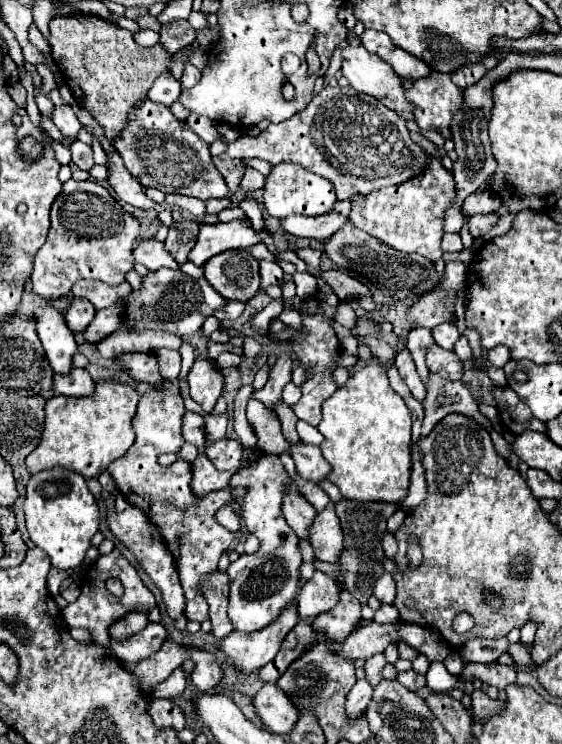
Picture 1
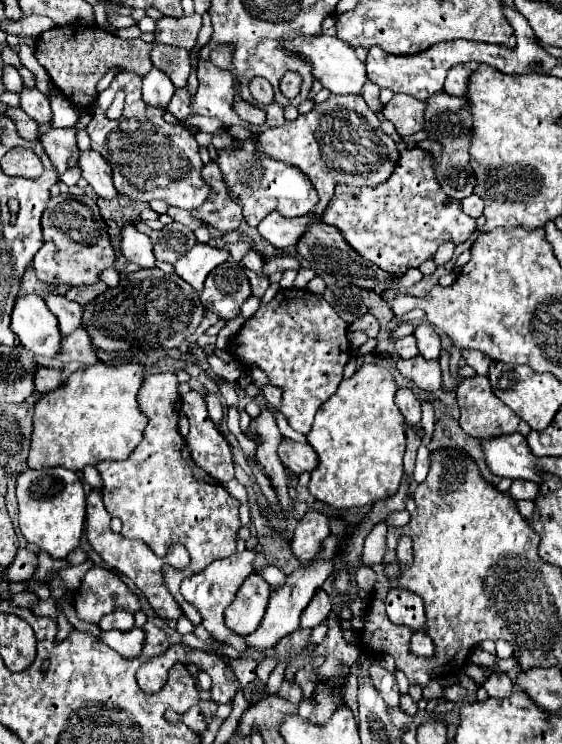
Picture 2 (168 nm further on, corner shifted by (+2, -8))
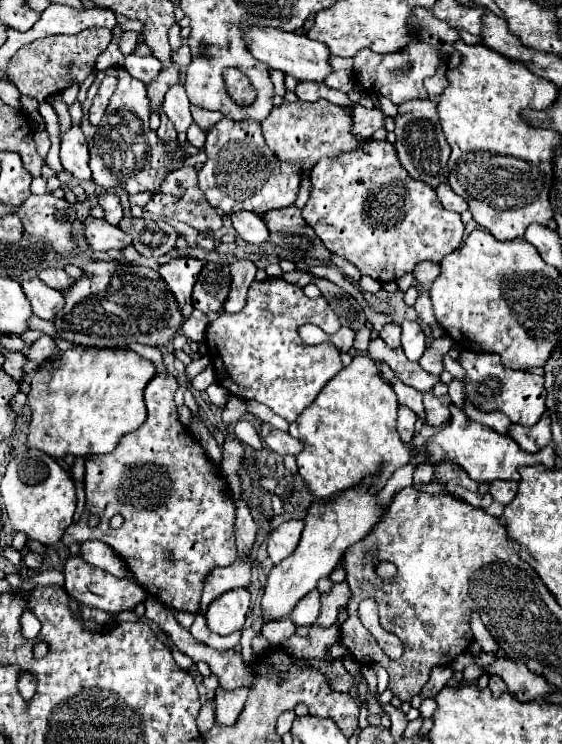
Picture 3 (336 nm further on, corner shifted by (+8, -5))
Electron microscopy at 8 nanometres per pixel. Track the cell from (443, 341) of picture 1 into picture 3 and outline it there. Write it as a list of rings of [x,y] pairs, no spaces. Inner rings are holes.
[[[403,321],[401,323],[401,347],[409,361],[419,361],[425,351],[425,333],[417,321]]]

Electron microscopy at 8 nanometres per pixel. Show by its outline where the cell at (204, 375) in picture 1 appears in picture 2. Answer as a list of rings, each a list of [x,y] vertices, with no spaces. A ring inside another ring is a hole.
[[[189,390],[183,398],[181,398],[181,410],[187,414],[189,422],[191,422],[191,430],[187,436],[187,446],[191,452],[193,462],[203,468],[211,478],[215,478],[217,482],[225,484],[233,478],[233,460],[231,460],[231,448],[227,444],[227,440],[223,438],[223,434],[219,432],[219,428],[215,428],[215,424],[211,422],[209,414],[207,414],[207,404],[205,398],[197,392],[197,390]]]

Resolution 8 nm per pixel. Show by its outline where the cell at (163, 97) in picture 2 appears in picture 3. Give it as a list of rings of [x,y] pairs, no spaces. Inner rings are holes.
[[[127,55],[123,67],[129,71],[129,75],[133,75],[139,81],[143,81],[145,85],[149,85],[161,71],[161,63],[151,55],[147,55],[147,57]]]

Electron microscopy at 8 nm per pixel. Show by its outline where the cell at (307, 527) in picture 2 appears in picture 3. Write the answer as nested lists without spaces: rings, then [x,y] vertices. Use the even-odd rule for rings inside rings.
[[[291,519],[291,521],[285,521],[281,523],[277,529],[273,529],[269,533],[269,539],[267,539],[267,553],[269,553],[269,559],[273,563],[279,563],[283,561],[285,557],[289,557],[297,543],[299,543],[299,537],[301,537],[301,531],[303,531],[303,521],[301,519]]]

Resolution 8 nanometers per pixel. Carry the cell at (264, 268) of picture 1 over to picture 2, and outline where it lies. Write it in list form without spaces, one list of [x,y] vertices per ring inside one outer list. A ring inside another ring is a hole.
[[[249,250],[249,252],[245,254],[245,258],[243,258],[243,266],[249,268],[251,272],[255,272],[257,276],[265,276],[265,272],[263,272],[265,262],[263,262],[263,258],[261,258],[257,252],[253,252],[253,250]]]

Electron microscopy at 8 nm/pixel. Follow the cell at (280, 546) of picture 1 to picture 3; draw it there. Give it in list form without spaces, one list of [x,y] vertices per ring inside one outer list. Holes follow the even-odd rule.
[[[231,589],[223,593],[219,599],[213,599],[211,607],[207,607],[205,613],[207,627],[217,635],[229,635],[233,631],[239,631],[245,623],[247,611],[249,611],[249,591]]]

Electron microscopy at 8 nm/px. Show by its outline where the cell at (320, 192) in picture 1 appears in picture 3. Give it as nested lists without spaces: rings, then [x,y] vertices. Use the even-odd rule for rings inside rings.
[[[223,117],[207,131],[205,141],[207,161],[199,171],[199,189],[205,199],[219,209],[219,213],[253,211],[263,213],[269,209],[289,207],[297,199],[301,175],[291,163],[275,159],[261,135],[261,125],[255,121],[231,121]]]

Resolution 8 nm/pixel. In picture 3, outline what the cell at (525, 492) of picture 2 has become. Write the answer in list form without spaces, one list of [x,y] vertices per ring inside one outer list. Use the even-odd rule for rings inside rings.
[[[491,481],[489,483],[489,493],[493,501],[499,501],[503,505],[511,503],[511,499],[517,493],[517,483],[515,481]]]

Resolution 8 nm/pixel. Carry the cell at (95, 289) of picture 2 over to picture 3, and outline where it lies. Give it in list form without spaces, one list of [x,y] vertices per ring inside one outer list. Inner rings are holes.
[[[45,269],[37,275],[45,285],[53,287],[53,289],[63,289],[67,285],[73,283],[73,279],[63,271],[63,269]]]

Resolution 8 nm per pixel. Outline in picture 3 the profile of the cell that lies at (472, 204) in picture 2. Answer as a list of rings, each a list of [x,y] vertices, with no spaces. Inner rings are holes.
[[[447,183],[439,185],[439,187],[435,189],[435,193],[437,193],[437,199],[441,201],[441,205],[443,205],[445,209],[455,211],[455,213],[467,211],[467,203],[465,203],[457,193],[453,193],[453,191],[451,191],[451,187],[449,187]]]

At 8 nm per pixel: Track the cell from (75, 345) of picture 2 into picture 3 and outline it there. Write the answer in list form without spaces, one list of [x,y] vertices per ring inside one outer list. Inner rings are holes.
[[[41,335],[41,339],[37,339],[33,345],[27,347],[27,351],[23,351],[23,355],[27,355],[27,367],[23,367],[25,373],[31,373],[37,369],[37,365],[45,363],[49,357],[53,357],[57,351],[55,341],[49,335]]]

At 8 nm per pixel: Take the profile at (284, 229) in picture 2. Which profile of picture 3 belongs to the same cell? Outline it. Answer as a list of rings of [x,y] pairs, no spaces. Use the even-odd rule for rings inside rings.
[[[239,211],[239,213],[225,213],[225,217],[231,219],[233,229],[237,235],[247,243],[263,243],[269,239],[269,231],[263,223],[263,219],[251,211]]]

